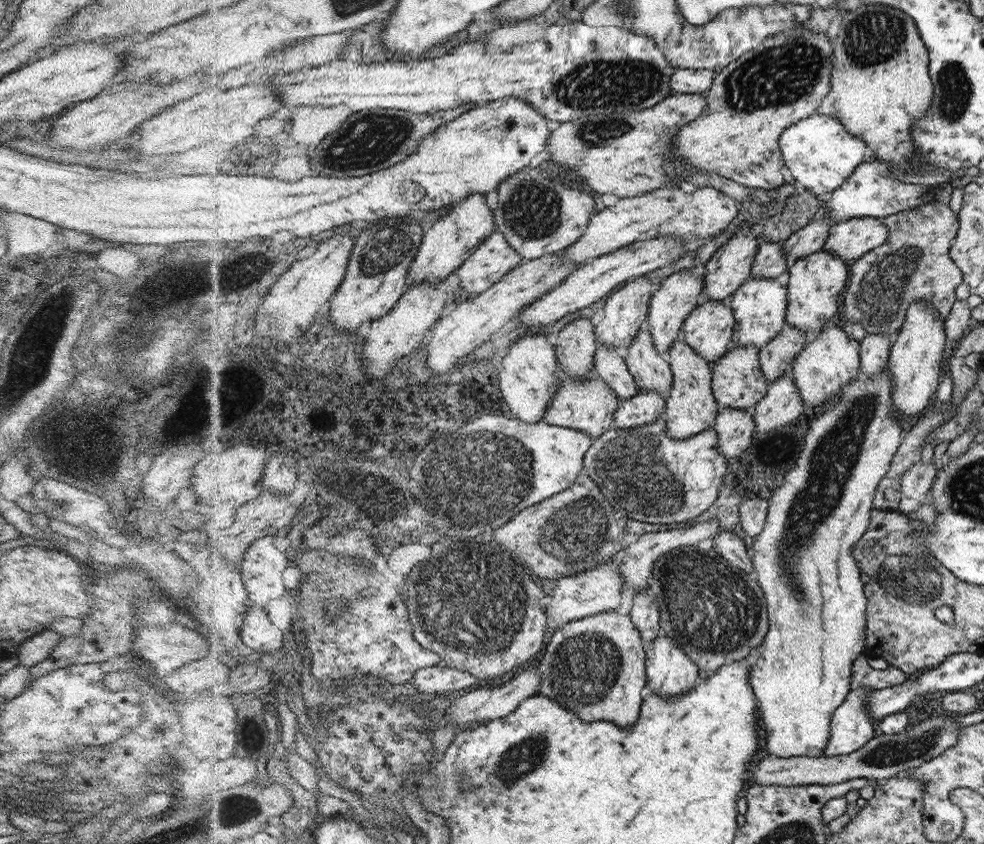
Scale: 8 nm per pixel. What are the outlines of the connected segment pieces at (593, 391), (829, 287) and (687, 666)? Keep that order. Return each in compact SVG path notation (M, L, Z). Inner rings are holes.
M563 373L559 377L560 388L544 414L546 423L587 432L594 439L614 428L614 420L621 398L617 396L613 388L610 388L609 384L606 384L605 380L596 376L596 373L582 380L566 377Z
M824 249L813 252L812 255L798 259L788 267L788 315L785 322L802 329L806 334L824 330L826 322L838 312L838 298L840 292L846 288L848 268L846 262L839 256Z
M660 634L648 642L647 648L646 673L649 674L650 693L676 698L694 690L698 666L682 652L678 642Z

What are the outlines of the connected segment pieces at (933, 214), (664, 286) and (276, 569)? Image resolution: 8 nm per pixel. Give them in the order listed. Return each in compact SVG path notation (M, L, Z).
M943 183L936 186L936 202L931 198L923 205L901 211L897 215L884 217L882 222L889 228L889 239L882 247L874 248L864 256L857 258L851 266L850 286L844 294L844 314L848 320L863 324L868 335L882 333L891 338L891 344L896 340L904 320L908 316L909 308L913 303L926 301L930 308L936 308L942 319L948 317L956 298L956 286L962 284L962 271L956 262L950 260L953 245L957 240L958 215L950 209L950 196L954 185Z
M685 268L682 271L667 276L667 278L656 287L656 292L652 293L646 326L650 336L653 337L654 345L662 355L668 354L669 348L672 347L677 340L678 331L684 326L688 316L700 306L700 298L704 290L704 276L696 277L692 273L691 268Z
M274 535L255 541L239 561L252 600L265 604L291 593L284 580L290 560L276 546Z

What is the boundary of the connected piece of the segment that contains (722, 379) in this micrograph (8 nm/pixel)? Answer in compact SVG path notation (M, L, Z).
M757 346L734 347L712 364L713 395L723 409L735 408L752 410L768 392L768 381L761 371L760 350Z

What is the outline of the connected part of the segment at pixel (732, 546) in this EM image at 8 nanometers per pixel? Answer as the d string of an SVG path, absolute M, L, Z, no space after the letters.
M720 531L717 533L713 538L713 549L717 553L721 553L726 560L729 560L738 568L746 572L754 570L750 550L734 531Z

